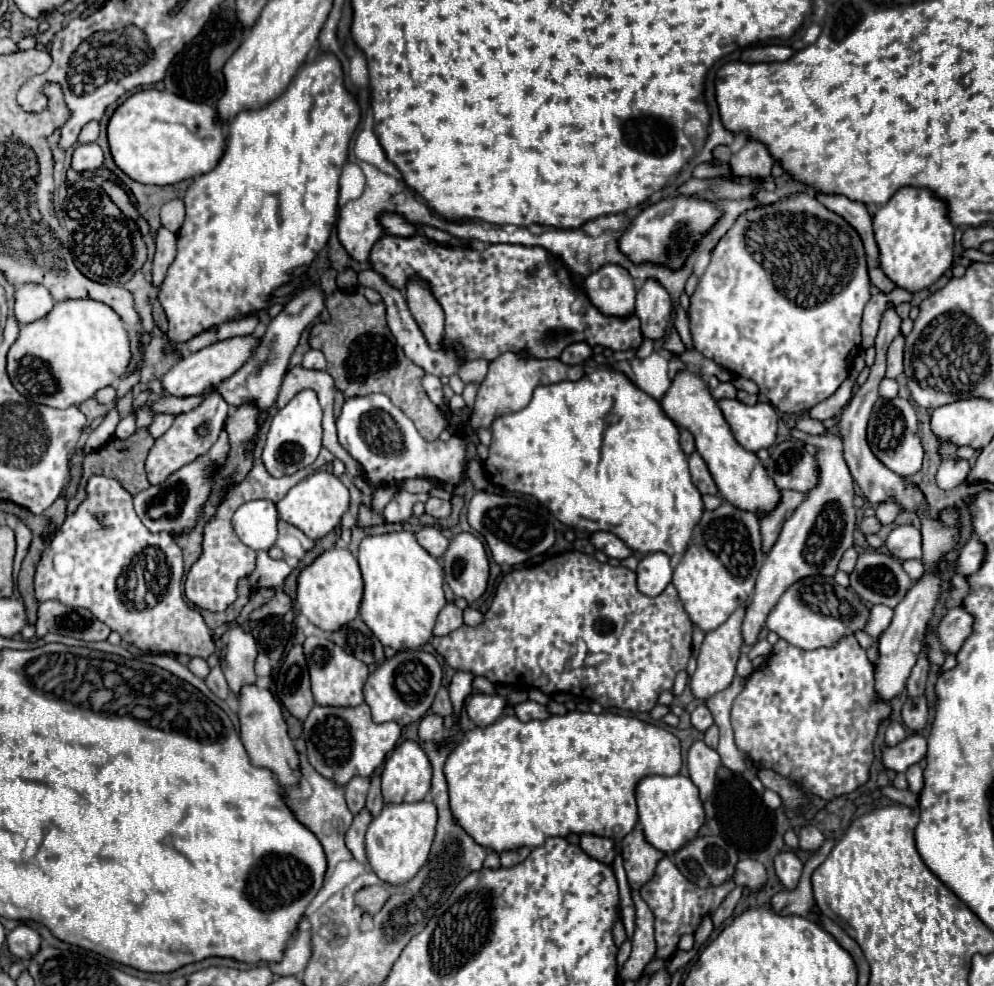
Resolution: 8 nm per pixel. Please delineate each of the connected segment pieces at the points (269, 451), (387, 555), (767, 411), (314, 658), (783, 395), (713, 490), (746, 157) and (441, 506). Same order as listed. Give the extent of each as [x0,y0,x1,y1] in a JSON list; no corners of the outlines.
[[263,390,321,478],[359,530,445,650],[719,398,777,452],[303,634,369,706],[689,194,871,414],[689,452,717,496],[729,142,773,180],[425,496,451,518]]

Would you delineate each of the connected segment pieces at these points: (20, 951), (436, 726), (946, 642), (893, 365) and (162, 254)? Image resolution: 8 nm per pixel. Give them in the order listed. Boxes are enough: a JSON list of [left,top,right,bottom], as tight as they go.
[[7,926,41,960],[419,714,445,742],[937,606,975,654],[887,334,905,378],[151,226,177,288]]

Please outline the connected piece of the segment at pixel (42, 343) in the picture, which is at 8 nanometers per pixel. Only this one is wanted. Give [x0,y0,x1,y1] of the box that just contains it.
[7,300,129,408]

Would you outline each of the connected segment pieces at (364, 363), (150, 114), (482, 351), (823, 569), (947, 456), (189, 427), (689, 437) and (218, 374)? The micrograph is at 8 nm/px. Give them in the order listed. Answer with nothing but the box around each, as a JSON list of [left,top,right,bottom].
[[309,290,447,440],[107,88,225,184],[369,234,643,362],[741,434,855,646],[937,444,969,490],[145,392,229,484],[679,428,695,456],[161,334,259,396]]

